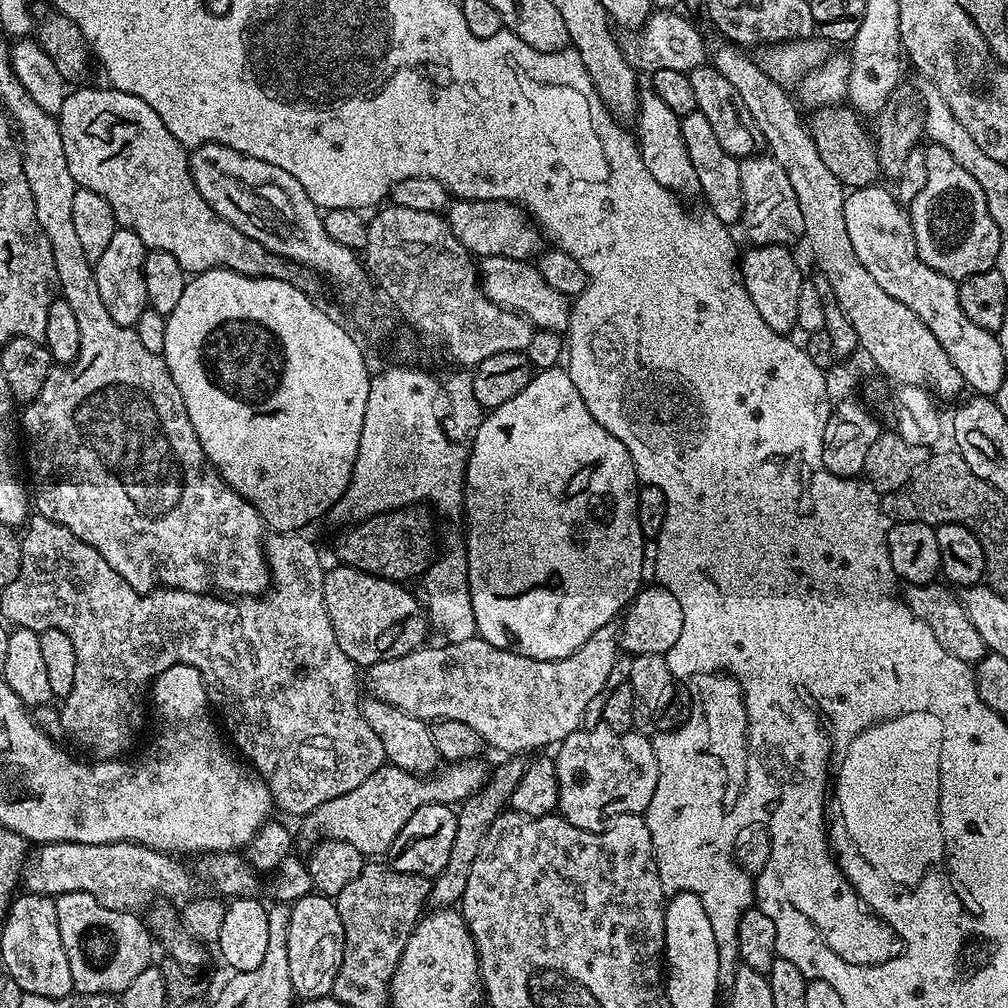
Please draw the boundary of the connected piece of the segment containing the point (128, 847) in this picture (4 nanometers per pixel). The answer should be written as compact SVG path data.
M67 840L41 844L38 852L40 856L29 855L22 873L22 884L27 891L43 896L55 898L67 892L85 892L110 910L139 913L157 898L176 902L179 896L187 897L192 888L192 876L176 861L179 859L141 844L71 844Z

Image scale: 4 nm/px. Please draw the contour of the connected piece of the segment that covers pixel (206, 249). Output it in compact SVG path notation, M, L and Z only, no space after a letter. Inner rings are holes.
M111 86L103 87L69 91L58 115L62 147L66 149L66 166L70 166L70 178L74 178L77 188L102 194L102 198L110 202L110 210L114 210L119 227L134 230L134 234L142 238L145 248L153 252L174 254L174 258L178 258L178 266L182 266L185 273L199 274L225 268L243 276L285 280L296 288L311 289L314 276L309 269L303 264L283 260L274 254L274 250L266 250L262 242L254 242L254 238L246 238L242 230L230 226L230 222L226 222L226 218L216 213L206 198L198 194L198 186L194 186L188 165L189 149L180 144L170 130L166 130L166 122L162 122L162 118L158 118L142 98Z

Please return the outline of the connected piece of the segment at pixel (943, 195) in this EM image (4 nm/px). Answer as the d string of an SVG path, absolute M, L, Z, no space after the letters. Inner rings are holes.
M929 143L924 148L926 158L926 187L910 205L916 252L938 274L954 281L995 269L1000 235L994 218L986 206L982 186L958 166L954 154L942 146Z

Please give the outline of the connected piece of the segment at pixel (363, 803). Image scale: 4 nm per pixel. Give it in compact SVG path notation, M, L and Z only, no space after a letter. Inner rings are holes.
M480 758L457 760L441 767L431 778L385 763L383 768L374 770L366 782L354 786L354 790L338 794L338 798L330 798L330 802L322 802L322 806L308 813L306 823L310 831L317 832L317 837L346 842L366 858L383 857L380 855L391 849L398 830L410 822L414 810L422 810L424 804L459 806L484 787L489 769L484 768L482 761Z

